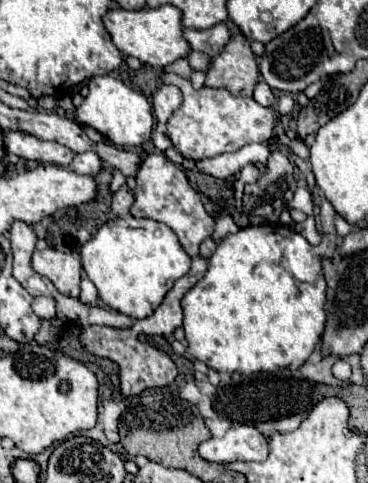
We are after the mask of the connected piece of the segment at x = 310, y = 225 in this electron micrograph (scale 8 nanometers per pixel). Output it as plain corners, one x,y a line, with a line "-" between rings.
308,216
304,222
297,223
295,231
302,234
312,245
318,245
322,240
322,235
317,230
313,216

